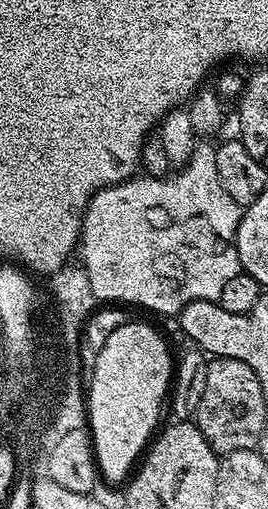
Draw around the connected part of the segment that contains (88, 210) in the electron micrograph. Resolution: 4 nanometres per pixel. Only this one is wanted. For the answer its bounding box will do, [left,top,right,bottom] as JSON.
[78,144,242,309]

